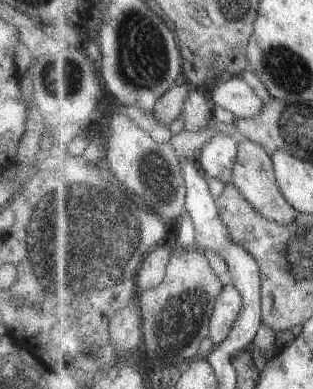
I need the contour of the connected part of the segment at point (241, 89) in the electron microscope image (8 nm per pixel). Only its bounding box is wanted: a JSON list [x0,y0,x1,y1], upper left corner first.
[208,77,264,118]

